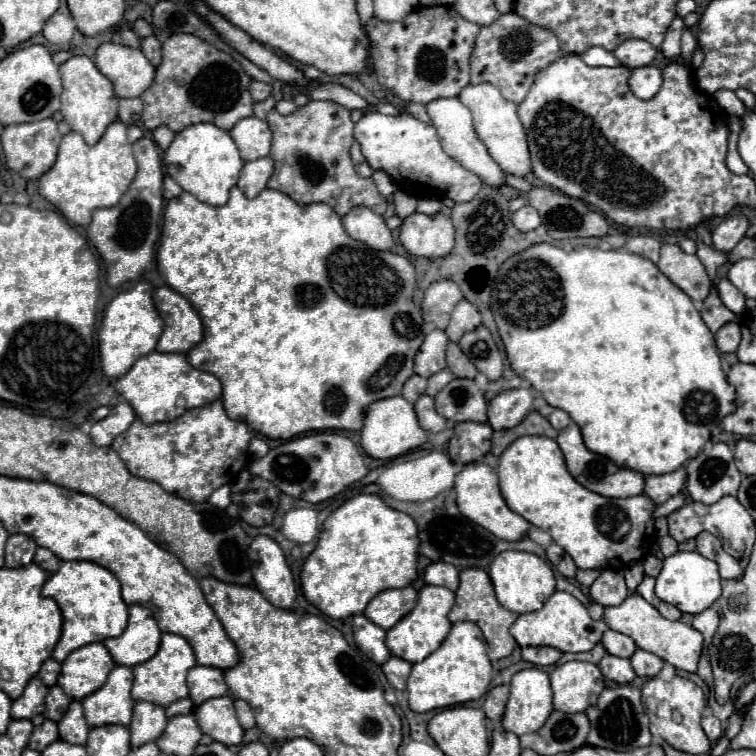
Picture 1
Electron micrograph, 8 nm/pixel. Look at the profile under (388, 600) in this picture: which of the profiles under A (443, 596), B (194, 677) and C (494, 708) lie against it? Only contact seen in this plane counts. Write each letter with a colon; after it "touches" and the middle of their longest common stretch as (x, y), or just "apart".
A: touches (406, 614)
B: apart
C: apart

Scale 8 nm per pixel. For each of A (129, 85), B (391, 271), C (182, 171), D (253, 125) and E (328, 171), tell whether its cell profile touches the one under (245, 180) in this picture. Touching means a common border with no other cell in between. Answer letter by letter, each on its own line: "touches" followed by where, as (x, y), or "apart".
A: apart
B: touches (246, 196)
C: touches (239, 173)
D: touches (257, 157)
E: touches (273, 170)

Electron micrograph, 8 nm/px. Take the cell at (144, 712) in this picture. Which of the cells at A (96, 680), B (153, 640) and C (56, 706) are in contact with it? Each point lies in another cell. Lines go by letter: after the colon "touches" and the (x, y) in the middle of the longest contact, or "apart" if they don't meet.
A: apart
B: apart
C: apart

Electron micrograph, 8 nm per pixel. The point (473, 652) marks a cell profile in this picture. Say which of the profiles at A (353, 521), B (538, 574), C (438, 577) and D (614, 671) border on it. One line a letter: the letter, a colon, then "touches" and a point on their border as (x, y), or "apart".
A: apart
B: apart
C: apart
D: apart

